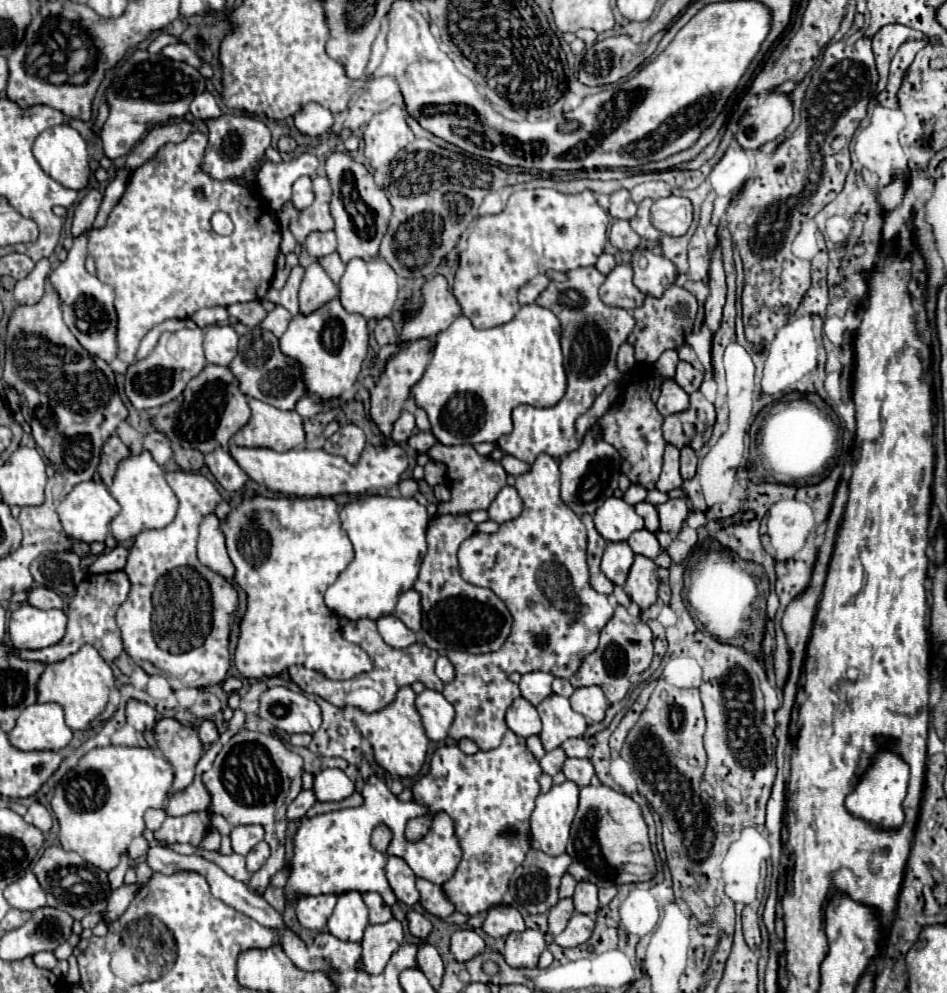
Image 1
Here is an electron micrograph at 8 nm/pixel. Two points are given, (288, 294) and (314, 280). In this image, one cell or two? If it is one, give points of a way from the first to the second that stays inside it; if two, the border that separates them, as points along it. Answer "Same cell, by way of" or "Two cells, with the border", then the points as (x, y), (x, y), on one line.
Two cells, with the border (300, 313), (298, 293), (301, 287), (302, 279), (305, 275), (305, 270)

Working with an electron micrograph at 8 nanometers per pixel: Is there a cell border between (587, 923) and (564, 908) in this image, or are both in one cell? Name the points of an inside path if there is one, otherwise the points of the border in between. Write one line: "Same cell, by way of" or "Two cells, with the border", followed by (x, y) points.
Two cells, with the border (554, 937), (556, 935), (561, 934), (561, 932), (565, 930), (567, 924), (569, 923), (569, 920), (571, 919), (571, 916), (573, 916), (575, 912)

